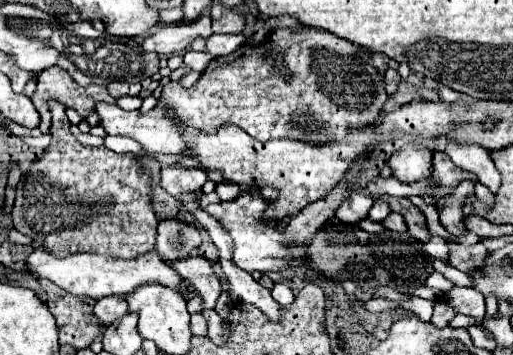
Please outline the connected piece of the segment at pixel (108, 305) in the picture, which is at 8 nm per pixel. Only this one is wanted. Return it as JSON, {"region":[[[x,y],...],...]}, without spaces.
{"region":[[[110,295],[110,297],[102,297],[96,301],[94,305],[94,315],[104,323],[104,325],[112,325],[114,321],[118,321],[120,317],[124,317],[126,313],[126,301],[120,295]]]}

